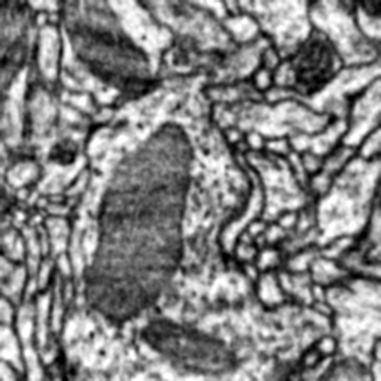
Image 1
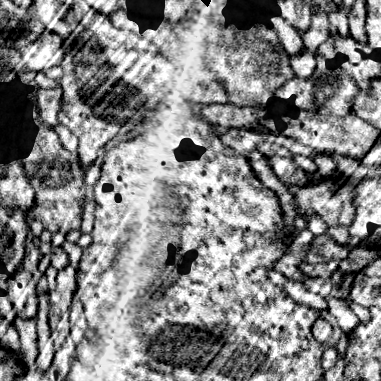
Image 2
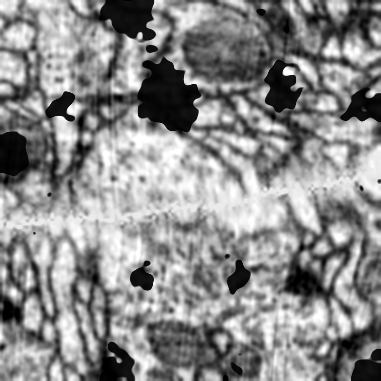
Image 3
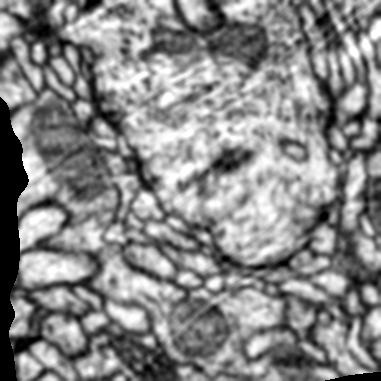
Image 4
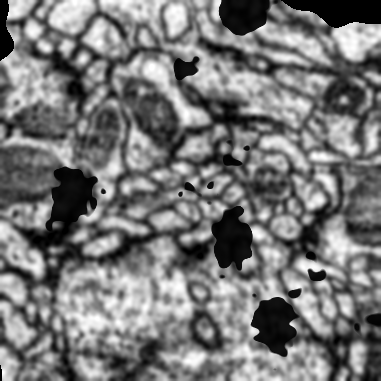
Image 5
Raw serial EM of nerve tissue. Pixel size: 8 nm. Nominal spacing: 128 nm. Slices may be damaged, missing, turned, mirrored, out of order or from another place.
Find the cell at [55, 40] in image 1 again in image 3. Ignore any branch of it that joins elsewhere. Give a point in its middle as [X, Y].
[34, 101]

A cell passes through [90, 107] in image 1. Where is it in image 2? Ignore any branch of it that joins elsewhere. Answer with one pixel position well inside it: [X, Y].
[70, 142]

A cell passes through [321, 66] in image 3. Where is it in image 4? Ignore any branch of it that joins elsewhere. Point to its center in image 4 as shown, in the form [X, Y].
[60, 298]

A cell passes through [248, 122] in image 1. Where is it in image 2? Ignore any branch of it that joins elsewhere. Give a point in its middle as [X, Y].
[350, 136]

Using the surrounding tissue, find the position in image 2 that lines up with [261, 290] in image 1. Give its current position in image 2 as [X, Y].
[278, 300]

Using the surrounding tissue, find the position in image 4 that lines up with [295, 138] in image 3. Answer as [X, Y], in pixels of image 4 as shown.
[115, 238]

